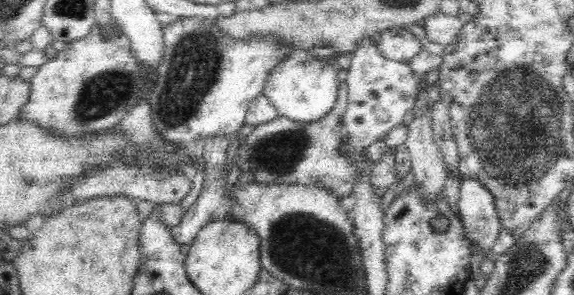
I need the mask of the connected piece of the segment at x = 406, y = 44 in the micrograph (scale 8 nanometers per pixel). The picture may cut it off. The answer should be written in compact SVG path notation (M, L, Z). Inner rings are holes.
M404 28L386 30L381 34L377 47L384 57L404 63L410 62L423 48L420 38Z

